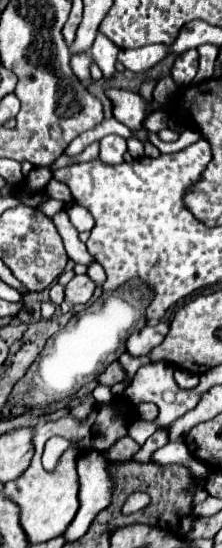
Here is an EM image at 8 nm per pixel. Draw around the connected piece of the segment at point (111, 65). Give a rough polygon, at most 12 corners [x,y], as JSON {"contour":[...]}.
{"contour":[[98,33],[90,55],[102,69],[104,79],[116,73],[114,47]]}

